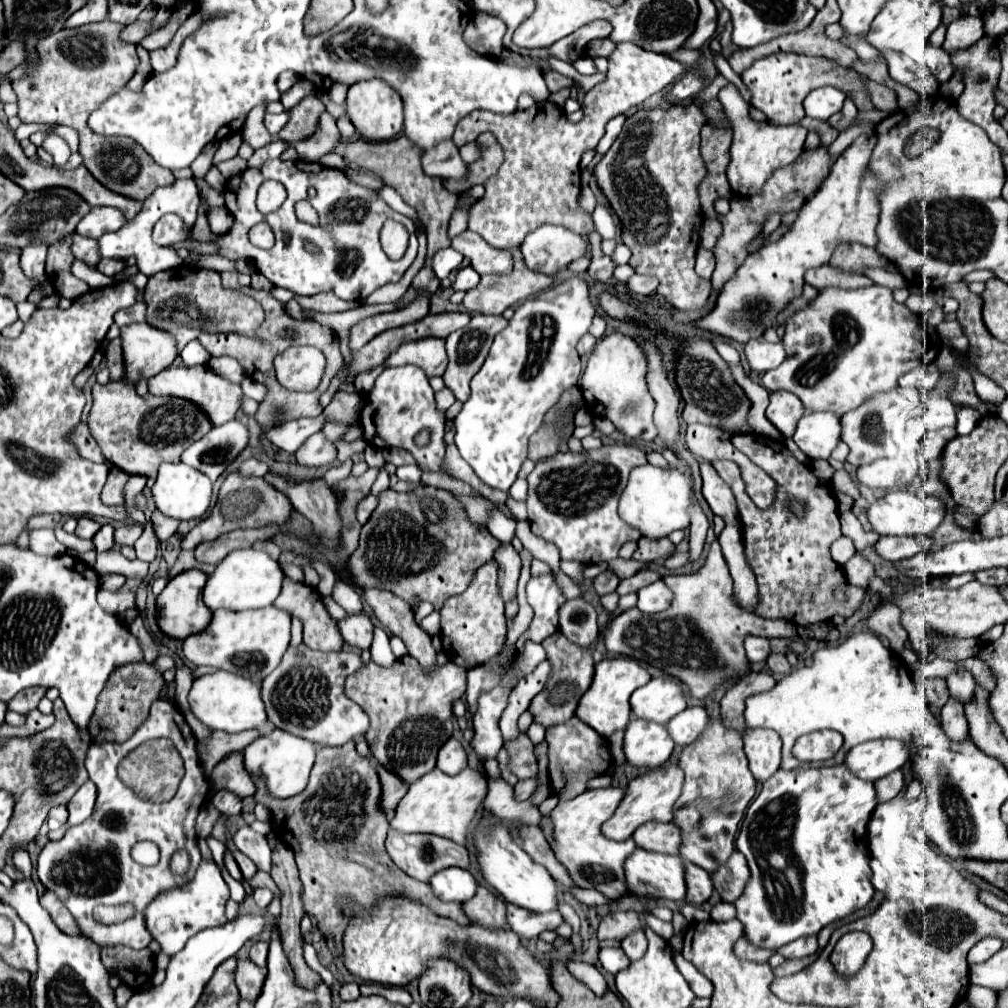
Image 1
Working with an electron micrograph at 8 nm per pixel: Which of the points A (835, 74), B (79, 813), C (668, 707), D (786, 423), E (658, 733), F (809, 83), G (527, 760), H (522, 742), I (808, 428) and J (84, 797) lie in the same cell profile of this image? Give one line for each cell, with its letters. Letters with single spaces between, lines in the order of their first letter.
A F
B J
C
D
E
G H
I

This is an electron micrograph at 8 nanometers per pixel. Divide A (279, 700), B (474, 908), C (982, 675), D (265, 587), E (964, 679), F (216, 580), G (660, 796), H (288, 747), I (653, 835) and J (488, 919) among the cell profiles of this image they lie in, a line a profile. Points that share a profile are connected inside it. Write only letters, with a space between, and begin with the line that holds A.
A
B J
C
D F
E
G
H
I

